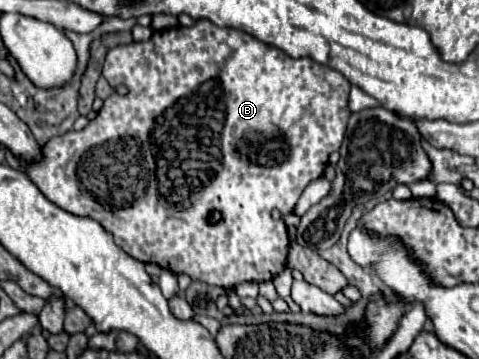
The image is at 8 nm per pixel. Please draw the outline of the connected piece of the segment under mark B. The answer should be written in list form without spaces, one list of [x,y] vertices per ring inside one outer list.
[[[196,20],[194,26],[186,28],[186,26],[176,26],[176,28],[168,28],[168,30],[158,30],[152,34],[150,40],[146,42],[132,42],[132,44],[122,44],[122,46],[116,46],[112,50],[108,50],[106,54],[106,60],[104,60],[104,66],[102,66],[102,76],[108,80],[110,86],[120,86],[124,84],[128,88],[128,94],[126,96],[118,96],[118,94],[112,94],[104,100],[100,112],[96,114],[94,120],[88,122],[86,128],[82,130],[70,130],[62,136],[54,136],[50,138],[44,146],[40,146],[40,152],[42,152],[42,158],[36,160],[36,162],[24,162],[20,158],[20,162],[24,164],[24,170],[26,170],[26,176],[38,186],[38,190],[42,190],[42,194],[46,194],[46,198],[50,198],[50,202],[54,202],[56,206],[62,206],[66,212],[72,212],[72,214],[78,214],[78,216],[90,216],[98,222],[102,222],[102,226],[114,234],[114,242],[130,256],[134,256],[136,260],[140,262],[154,262],[158,264],[160,268],[166,268],[170,272],[176,272],[176,274],[188,274],[192,280],[200,280],[200,282],[206,282],[206,284],[212,284],[212,286],[222,286],[222,288],[232,288],[240,282],[266,282],[266,280],[272,280],[276,274],[280,274],[286,266],[286,256],[288,256],[288,248],[290,248],[290,240],[288,240],[288,230],[286,230],[286,222],[282,220],[284,214],[290,214],[292,208],[296,206],[302,190],[316,178],[320,178],[324,174],[324,168],[328,164],[328,156],[338,150],[342,146],[342,140],[344,140],[344,134],[346,134],[346,124],[348,124],[348,118],[350,118],[350,108],[348,108],[348,94],[350,94],[350,82],[346,82],[346,78],[342,78],[342,74],[338,74],[336,70],[330,70],[328,66],[318,66],[318,62],[314,60],[308,60],[308,58],[286,58],[286,54],[282,54],[282,50],[274,48],[274,46],[266,46],[264,42],[258,42],[258,38],[250,36],[250,34],[242,34],[240,30],[222,30],[220,26],[214,26],[214,22],[210,20]]]

